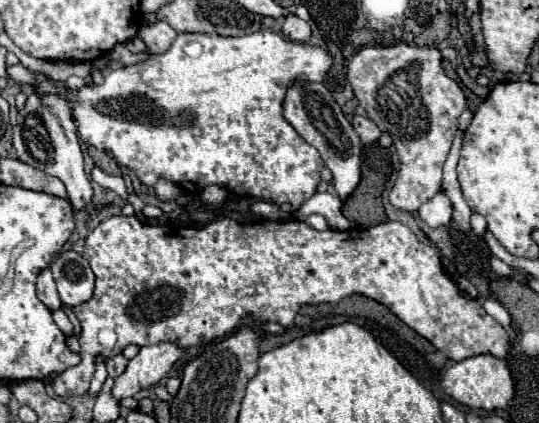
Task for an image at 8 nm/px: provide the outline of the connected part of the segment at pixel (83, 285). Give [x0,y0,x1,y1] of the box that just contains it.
[49,249,95,307]

